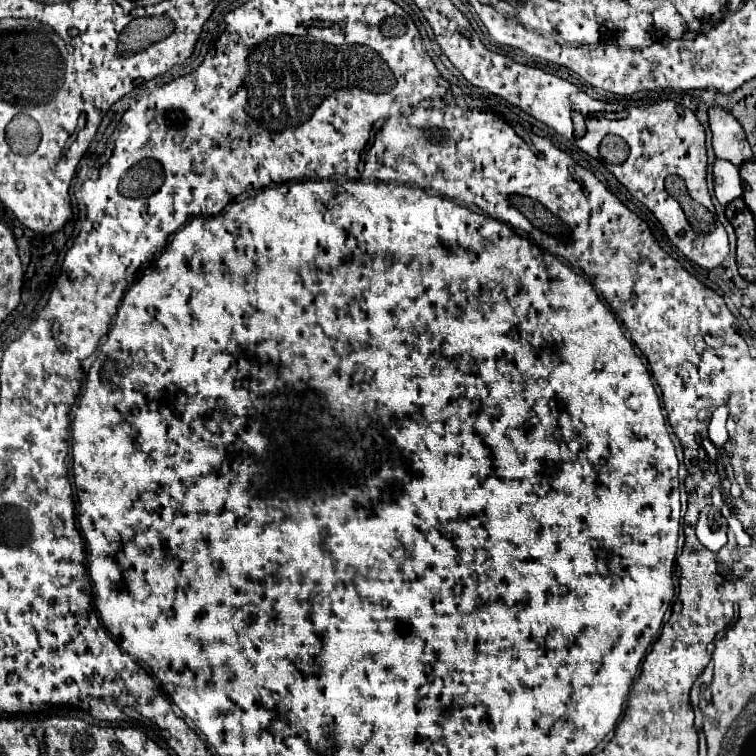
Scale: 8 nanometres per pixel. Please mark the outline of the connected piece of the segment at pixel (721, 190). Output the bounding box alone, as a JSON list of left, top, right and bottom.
[713,159,743,205]

